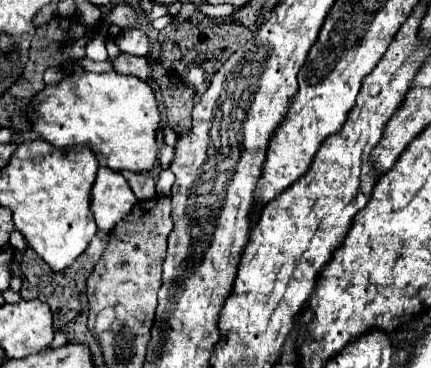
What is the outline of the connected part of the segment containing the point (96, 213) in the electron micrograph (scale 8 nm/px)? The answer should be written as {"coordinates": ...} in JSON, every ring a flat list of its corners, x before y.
{"coordinates":[[111,168,97,170,97,178,91,188,91,212,99,230,109,232,131,212,135,202,135,194,119,172,113,172]]}

